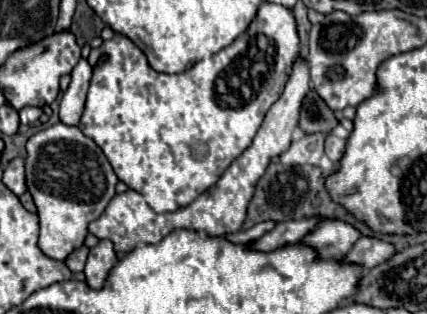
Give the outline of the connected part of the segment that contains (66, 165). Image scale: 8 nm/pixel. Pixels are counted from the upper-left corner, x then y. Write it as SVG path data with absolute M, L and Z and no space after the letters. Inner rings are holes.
M56 123L32 135L26 149L26 183L40 217L38 247L46 257L66 261L84 245L88 223L98 219L114 197L118 177L100 147L78 127Z

